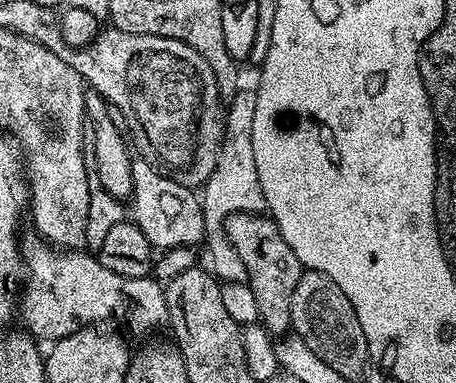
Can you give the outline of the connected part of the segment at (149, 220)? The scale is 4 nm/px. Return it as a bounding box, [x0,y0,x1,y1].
[131,155,204,250]

